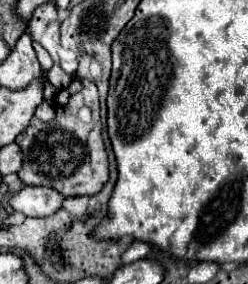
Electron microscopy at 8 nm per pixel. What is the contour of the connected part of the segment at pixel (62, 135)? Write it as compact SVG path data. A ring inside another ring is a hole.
M74 77L68 87L58 91L54 111L56 117L50 123L32 119L26 131L16 137L24 157L18 177L26 185L50 187L64 197L92 197L108 181L108 155L102 143L102 121L96 85L88 79Z

